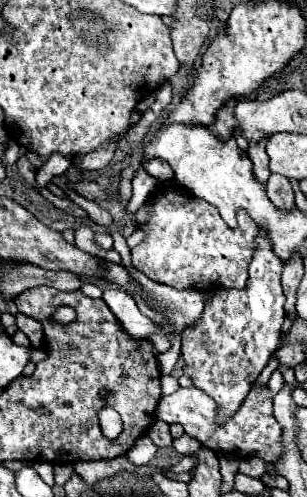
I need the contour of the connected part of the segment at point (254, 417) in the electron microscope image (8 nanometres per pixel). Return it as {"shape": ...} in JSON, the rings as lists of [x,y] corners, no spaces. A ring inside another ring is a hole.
{"shape":[[[253,384],[239,412],[235,412],[235,416],[231,416],[227,424],[217,424],[215,422],[215,402],[211,400],[211,396],[191,386],[191,388],[179,388],[177,392],[163,396],[157,406],[157,418],[167,424],[181,424],[189,436],[197,438],[199,442],[203,442],[205,446],[209,446],[211,450],[219,454],[237,454],[241,458],[257,456],[265,462],[267,460],[277,462],[281,454],[281,426],[273,418],[271,408],[273,408],[273,402],[269,398],[267,388],[255,388]]]}

